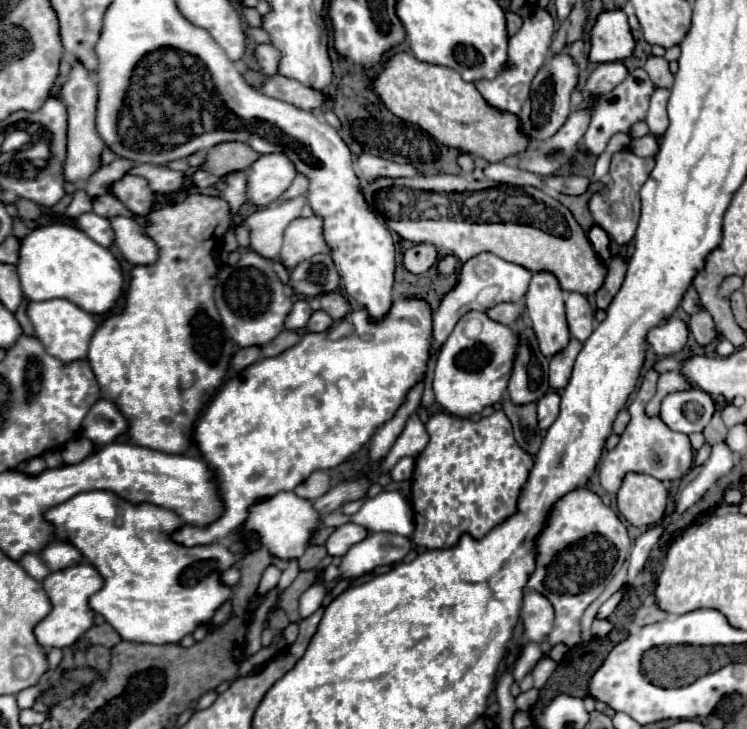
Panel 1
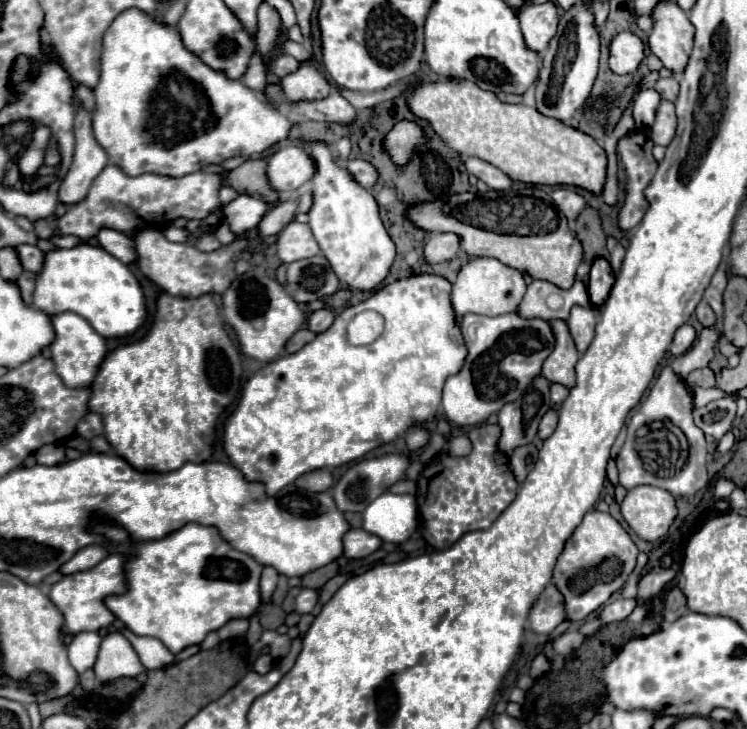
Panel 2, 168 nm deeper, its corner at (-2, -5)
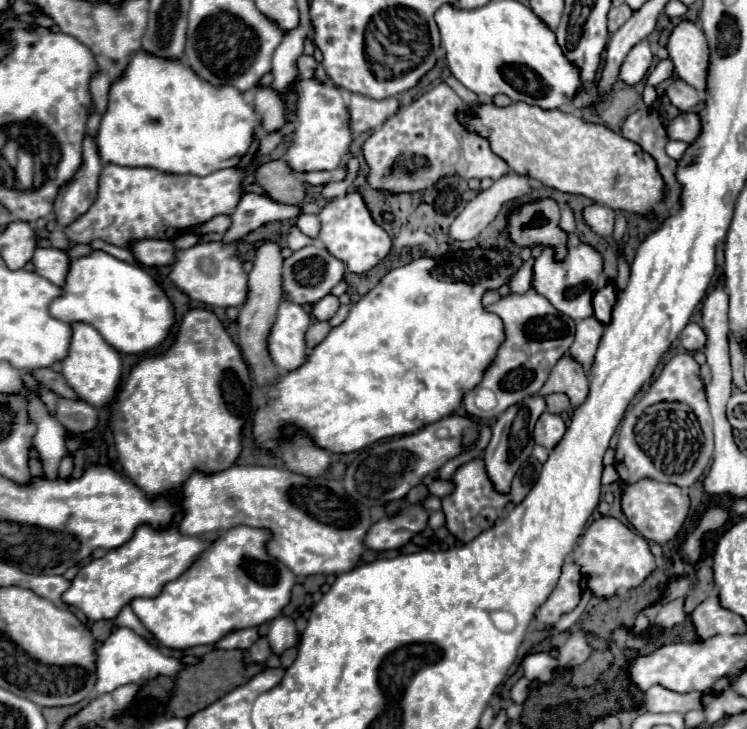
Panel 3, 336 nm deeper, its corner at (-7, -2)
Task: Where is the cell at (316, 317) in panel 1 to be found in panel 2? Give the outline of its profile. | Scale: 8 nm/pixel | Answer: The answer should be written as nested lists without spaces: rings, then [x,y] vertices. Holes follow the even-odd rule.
[[[325,307],[325,309],[319,309],[319,311],[311,313],[311,317],[307,321],[307,327],[311,331],[315,331],[315,333],[323,333],[323,331],[327,331],[331,327],[333,319],[335,319],[335,313]]]

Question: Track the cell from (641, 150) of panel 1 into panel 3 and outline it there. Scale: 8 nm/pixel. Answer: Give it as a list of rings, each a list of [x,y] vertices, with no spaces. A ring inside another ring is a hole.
[[[670,140],[668,146],[666,146],[666,152],[668,152],[674,160],[680,160],[680,156],[684,154],[684,148],[688,148],[686,142],[682,142],[682,140]]]

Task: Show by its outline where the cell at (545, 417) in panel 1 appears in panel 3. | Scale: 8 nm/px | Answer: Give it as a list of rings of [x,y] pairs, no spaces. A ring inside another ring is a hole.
[[[544,412],[540,416],[540,420],[536,422],[536,428],[534,428],[534,442],[544,446],[546,450],[552,450],[558,442],[560,442],[560,436],[564,436],[564,420],[556,414],[550,414],[550,412]]]

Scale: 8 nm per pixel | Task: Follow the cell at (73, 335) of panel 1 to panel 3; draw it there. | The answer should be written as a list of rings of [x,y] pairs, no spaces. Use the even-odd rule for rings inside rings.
[[[72,324],[72,344],[68,356],[62,360],[62,376],[70,388],[94,408],[102,408],[112,400],[122,378],[122,360],[120,354],[92,328],[90,324]]]

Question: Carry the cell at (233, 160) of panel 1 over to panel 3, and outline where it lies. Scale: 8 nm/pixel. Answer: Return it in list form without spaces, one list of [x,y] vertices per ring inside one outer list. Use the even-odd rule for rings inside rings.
[[[270,160],[256,172],[256,182],[268,192],[268,196],[282,204],[300,204],[306,196],[306,188],[296,172],[284,164],[284,160]]]

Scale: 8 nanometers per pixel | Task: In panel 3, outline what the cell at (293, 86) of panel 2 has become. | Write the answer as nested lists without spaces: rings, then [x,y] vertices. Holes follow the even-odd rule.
[[[298,80],[296,82],[298,92],[298,122],[294,130],[294,140],[286,152],[286,162],[294,172],[312,172],[312,170],[334,170],[340,166],[342,156],[350,150],[352,144],[352,130],[348,120],[348,108],[346,100],[342,98],[342,92],[338,88],[332,88],[330,84],[310,80]]]

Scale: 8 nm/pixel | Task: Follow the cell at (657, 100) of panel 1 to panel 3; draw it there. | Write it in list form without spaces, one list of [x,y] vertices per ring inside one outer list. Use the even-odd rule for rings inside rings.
[[[684,112],[678,118],[670,120],[666,130],[670,140],[684,140],[690,144],[696,140],[696,132],[700,132],[700,116],[696,116],[696,112]]]

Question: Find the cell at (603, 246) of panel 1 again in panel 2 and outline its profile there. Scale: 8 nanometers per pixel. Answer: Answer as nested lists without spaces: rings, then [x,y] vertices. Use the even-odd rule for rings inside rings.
[[[597,257],[593,261],[593,267],[591,267],[591,279],[589,279],[589,297],[595,305],[601,305],[605,303],[611,287],[615,283],[615,273],[611,271],[611,265],[607,259],[603,257]]]

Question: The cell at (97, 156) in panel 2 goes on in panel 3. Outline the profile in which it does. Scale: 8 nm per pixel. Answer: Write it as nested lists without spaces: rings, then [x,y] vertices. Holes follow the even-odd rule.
[[[92,136],[84,138],[84,160],[70,182],[66,182],[54,202],[54,214],[58,226],[68,226],[72,220],[82,216],[96,200],[98,176],[102,170],[100,156],[96,152],[96,142]]]

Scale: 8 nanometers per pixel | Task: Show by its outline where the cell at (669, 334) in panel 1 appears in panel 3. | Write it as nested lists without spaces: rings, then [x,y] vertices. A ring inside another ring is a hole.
[[[690,322],[684,328],[684,332],[680,332],[680,340],[682,340],[682,346],[688,352],[698,352],[698,350],[702,350],[706,346],[706,334],[704,334],[704,330],[698,324],[694,324],[694,322]]]

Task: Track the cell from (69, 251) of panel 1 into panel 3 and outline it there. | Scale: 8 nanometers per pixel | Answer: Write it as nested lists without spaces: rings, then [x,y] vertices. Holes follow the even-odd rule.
[[[102,250],[72,260],[64,296],[50,302],[50,314],[66,324],[92,324],[122,354],[146,354],[162,346],[174,326],[174,306],[158,282],[140,266],[122,262]]]

